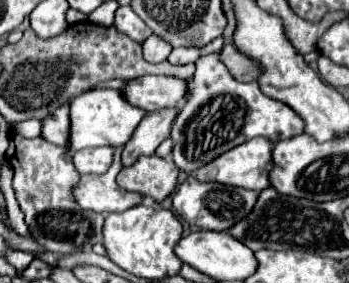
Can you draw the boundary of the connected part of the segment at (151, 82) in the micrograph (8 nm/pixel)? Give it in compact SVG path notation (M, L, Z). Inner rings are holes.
M143 76L125 82L125 100L141 110L161 110L177 106L187 94L187 82L173 76Z

